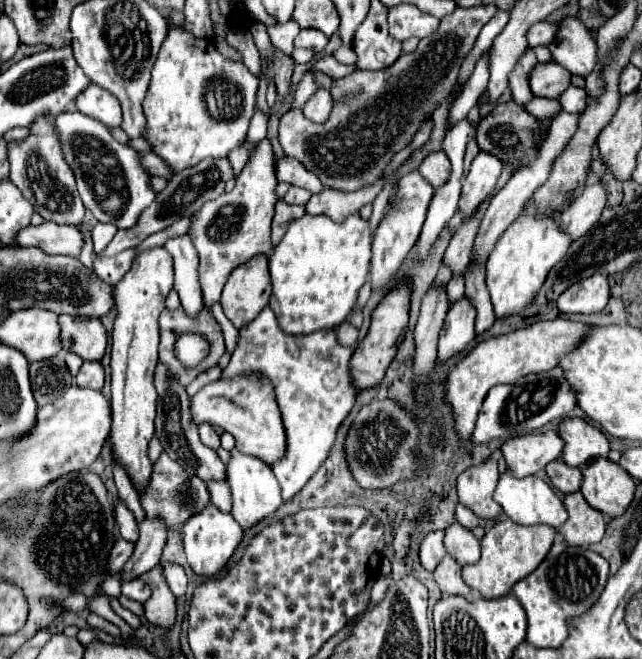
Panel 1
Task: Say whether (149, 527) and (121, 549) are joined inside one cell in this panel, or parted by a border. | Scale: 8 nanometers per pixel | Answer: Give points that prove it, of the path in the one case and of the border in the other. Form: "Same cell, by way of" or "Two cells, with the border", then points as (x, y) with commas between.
Two cells, with the border (118, 574), (119, 571), (122, 570), (122, 568), (126, 565), (126, 562), (128, 562), (128, 560), (132, 557), (135, 548), (135, 541)

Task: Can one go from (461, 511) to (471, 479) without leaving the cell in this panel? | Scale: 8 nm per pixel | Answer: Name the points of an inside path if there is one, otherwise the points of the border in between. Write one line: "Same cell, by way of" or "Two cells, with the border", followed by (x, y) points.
Two cells, with the border (459, 503), (462, 503), (464, 506), (467, 506), (476, 516), (479, 516), (484, 520), (494, 522)

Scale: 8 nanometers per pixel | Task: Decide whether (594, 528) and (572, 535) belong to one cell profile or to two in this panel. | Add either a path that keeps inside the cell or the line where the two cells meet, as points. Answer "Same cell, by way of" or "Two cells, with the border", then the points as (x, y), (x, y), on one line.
Same cell, by way of (585, 539)

